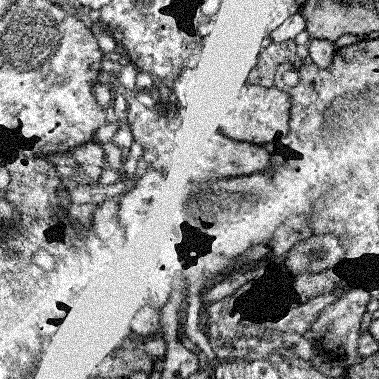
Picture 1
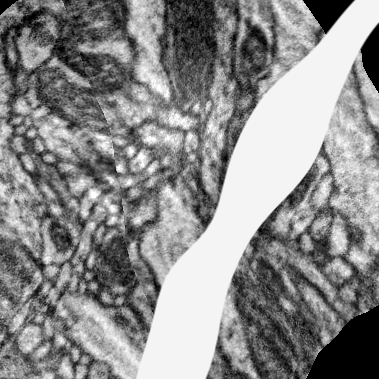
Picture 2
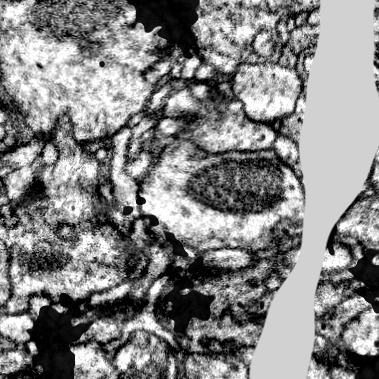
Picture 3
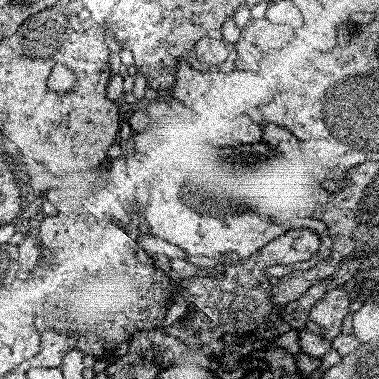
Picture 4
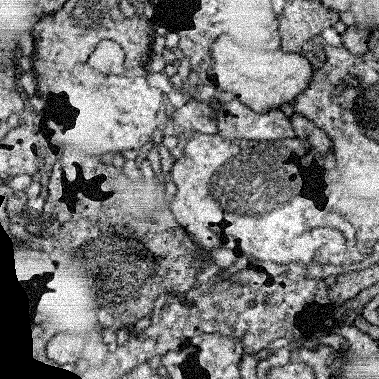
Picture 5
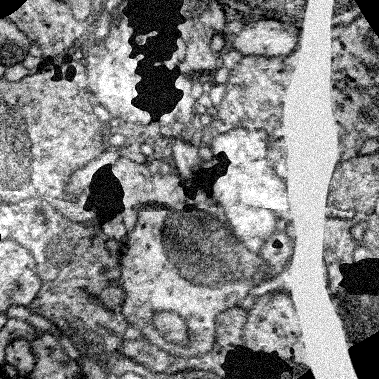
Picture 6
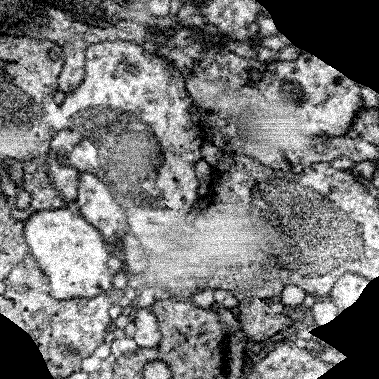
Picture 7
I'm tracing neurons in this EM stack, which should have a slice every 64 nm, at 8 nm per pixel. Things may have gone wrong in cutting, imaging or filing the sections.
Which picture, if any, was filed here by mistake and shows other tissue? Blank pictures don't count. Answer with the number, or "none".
2

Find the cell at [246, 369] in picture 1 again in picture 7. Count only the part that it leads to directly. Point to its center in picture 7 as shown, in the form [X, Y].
[268, 26]

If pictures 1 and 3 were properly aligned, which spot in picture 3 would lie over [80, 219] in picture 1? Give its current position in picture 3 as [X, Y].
[103, 200]

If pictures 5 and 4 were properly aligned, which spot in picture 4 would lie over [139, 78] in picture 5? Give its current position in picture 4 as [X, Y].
[96, 99]

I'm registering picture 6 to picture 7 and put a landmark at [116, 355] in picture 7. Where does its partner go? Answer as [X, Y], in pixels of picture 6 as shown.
[208, 68]

